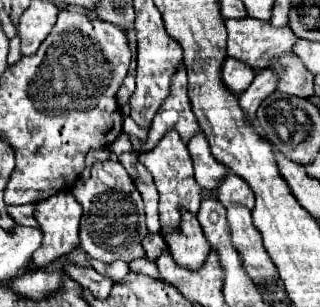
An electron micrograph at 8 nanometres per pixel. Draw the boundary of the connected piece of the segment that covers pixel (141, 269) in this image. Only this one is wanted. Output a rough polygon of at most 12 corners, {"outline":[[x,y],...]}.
{"outline":[[148,258],[130,262],[130,270],[162,280]]}

